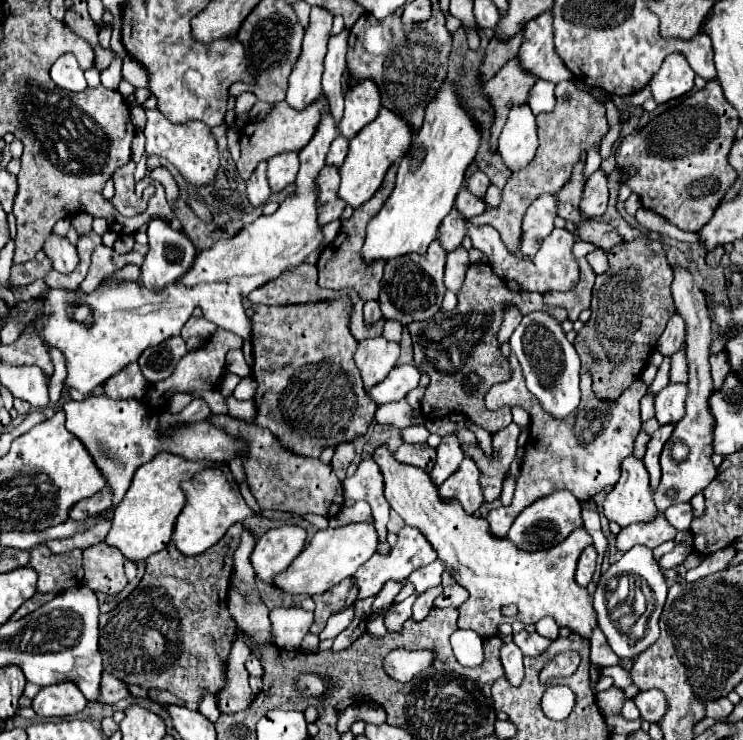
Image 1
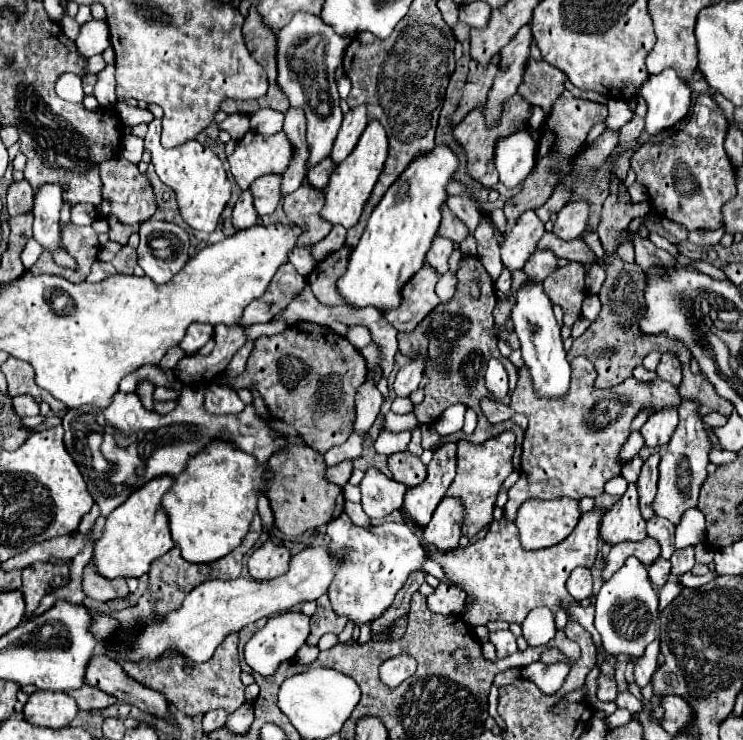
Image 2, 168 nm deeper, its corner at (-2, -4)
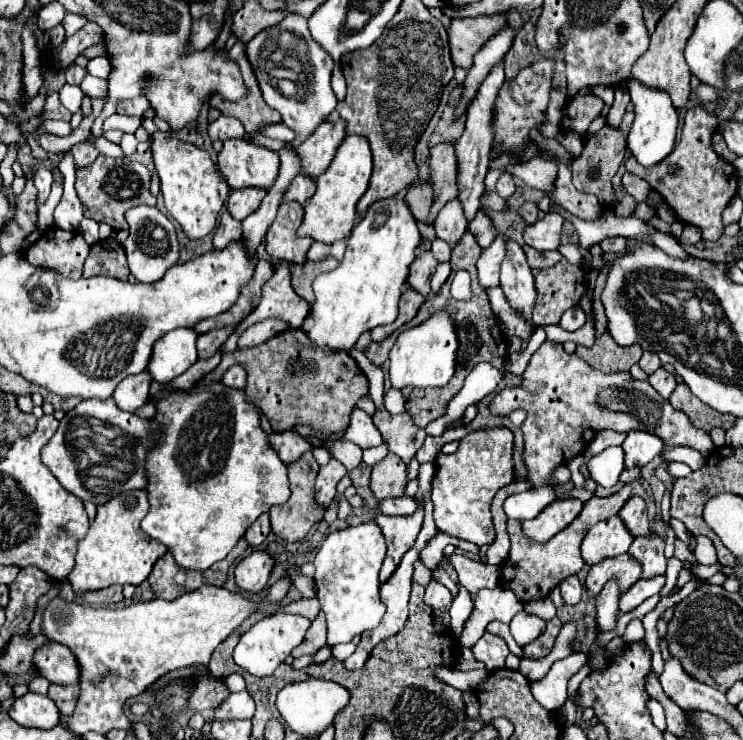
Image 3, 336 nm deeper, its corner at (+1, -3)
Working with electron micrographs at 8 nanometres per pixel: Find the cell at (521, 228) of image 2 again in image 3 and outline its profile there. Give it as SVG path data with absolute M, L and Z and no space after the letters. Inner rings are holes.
M500 234L492 242L492 246L488 246L482 252L482 256L478 258L478 278L480 278L480 284L484 288L490 288L490 286L496 286L498 284L500 264L506 258L506 240L508 240L508 236L506 234Z

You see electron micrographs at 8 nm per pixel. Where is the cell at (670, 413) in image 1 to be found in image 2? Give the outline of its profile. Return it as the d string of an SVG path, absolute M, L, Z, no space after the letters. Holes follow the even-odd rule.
M665 409L649 415L647 423L641 427L645 447L663 447L669 443L677 427L677 409Z

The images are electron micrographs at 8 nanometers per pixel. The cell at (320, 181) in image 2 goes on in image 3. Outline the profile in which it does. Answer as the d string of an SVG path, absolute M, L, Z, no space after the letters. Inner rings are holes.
M298 174L292 180L290 188L286 190L286 198L284 200L296 200L296 202L304 204L314 196L314 192L316 192L316 178L308 176L308 174Z

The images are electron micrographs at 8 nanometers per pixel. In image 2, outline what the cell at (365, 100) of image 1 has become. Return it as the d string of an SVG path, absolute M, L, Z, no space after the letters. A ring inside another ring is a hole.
M359 105L355 109L351 109L345 117L343 117L343 125L337 133L337 139L333 143L333 149L329 153L329 159L337 165L341 163L357 145L363 129L367 127L367 113L365 113L365 105Z

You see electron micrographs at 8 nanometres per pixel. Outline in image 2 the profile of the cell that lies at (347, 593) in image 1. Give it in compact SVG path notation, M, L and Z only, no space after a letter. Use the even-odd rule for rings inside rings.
M327 595L319 597L317 599L317 611L311 617L311 635L307 637L307 645L317 645L319 639L325 633L335 633L335 635L341 633L345 625L347 625L347 619L345 617L337 617L333 613L329 597Z

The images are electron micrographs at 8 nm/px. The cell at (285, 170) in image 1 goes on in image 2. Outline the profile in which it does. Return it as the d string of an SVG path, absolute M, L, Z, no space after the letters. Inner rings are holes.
M265 175L259 177L257 181L253 181L253 185L249 187L249 191L253 193L253 207L257 209L257 213L269 215L277 209L281 197L279 197L279 185L281 185L281 177L279 175Z

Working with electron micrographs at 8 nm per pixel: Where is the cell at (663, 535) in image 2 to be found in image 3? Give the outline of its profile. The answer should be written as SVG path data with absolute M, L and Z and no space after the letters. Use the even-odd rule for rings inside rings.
M654 534L634 538L634 542L632 542L628 552L634 554L634 558L642 562L642 566L644 566L642 578L652 578L656 574L666 572L664 546L666 546L666 540L660 538L660 536L654 536Z

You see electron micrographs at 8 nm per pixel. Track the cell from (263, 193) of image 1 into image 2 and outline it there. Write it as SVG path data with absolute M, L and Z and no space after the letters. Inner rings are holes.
M243 191L241 197L237 199L235 207L233 207L233 215L231 215L233 227L235 229L249 229L255 225L257 221L257 213L253 207L253 197L249 191Z

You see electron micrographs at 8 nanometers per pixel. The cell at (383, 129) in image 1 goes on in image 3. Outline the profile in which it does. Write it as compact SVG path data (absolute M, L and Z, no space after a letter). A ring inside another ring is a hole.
M346 136L342 148L338 148L328 170L318 176L316 194L304 204L304 220L298 228L300 236L312 236L318 242L332 244L336 240L344 240L350 236L354 228L356 202L366 192L372 174L372 150L366 136Z

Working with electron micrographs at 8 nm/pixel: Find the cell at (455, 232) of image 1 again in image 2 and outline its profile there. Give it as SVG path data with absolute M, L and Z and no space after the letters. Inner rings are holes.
M435 237L433 239L433 245L425 257L425 263L429 263L439 275L447 273L449 271L449 265L447 265L447 259L453 251L453 241L445 239L445 237Z

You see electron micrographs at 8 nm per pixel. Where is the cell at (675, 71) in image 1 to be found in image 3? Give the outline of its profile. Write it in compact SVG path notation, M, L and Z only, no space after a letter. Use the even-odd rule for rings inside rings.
M634 78L628 82L628 90L630 90L634 112L636 112L636 120L628 134L628 148L632 156L640 160L642 166L654 166L660 160L664 160L674 148L676 130L678 130L678 110L674 108L668 92L664 90L650 88Z

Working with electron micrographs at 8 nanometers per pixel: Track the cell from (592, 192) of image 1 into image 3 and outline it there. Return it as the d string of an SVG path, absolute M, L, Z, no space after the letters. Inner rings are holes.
M556 212L546 214L542 220L526 226L524 240L526 244L538 250L556 250L560 246L562 226L564 226L564 218L560 218L560 214Z

